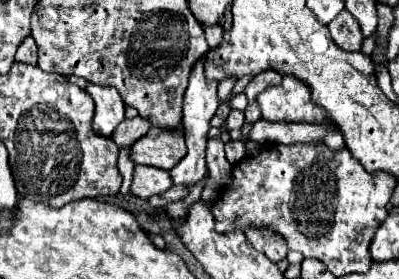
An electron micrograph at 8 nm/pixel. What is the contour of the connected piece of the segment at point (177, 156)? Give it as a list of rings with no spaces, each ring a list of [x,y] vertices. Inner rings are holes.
[[[150,127],[150,131],[130,147],[130,157],[134,163],[152,165],[158,169],[172,169],[184,155],[186,143],[180,127],[174,131]]]

